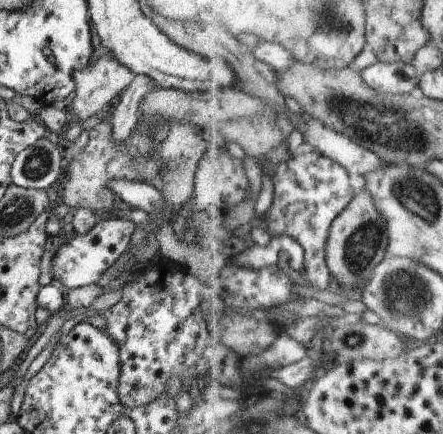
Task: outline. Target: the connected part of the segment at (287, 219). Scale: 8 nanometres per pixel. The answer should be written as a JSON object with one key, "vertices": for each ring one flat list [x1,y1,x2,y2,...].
{"vertices":[[317,150,292,157,282,163,274,177,275,198,268,211,267,232,272,237,290,235,306,249,306,271,303,277,315,290,332,287,332,271,328,259,330,235,334,223,357,197,350,181,350,173,337,161,324,156]]}

